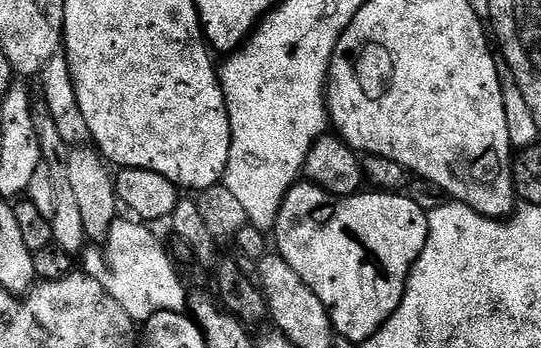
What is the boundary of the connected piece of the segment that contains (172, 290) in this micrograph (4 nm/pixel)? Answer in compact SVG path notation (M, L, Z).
M119 219L113 222L109 229L105 245L105 259L110 271L108 277L105 277L106 284L113 287L116 294L123 295L123 292L127 292L125 304L136 323L146 323L154 313L160 313L166 309L174 313L184 312L189 305L189 296L187 297L187 289L183 286L183 281L179 278L170 257L159 245L150 226L130 220Z

